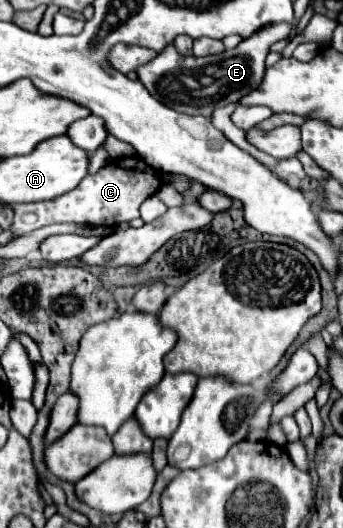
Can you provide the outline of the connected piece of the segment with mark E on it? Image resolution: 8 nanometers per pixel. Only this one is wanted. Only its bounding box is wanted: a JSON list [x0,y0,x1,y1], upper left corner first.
[138,23,292,117]

